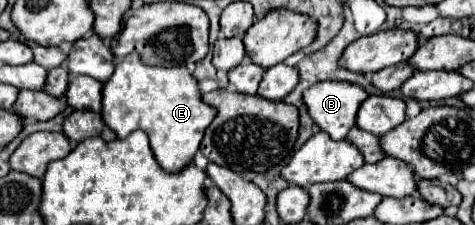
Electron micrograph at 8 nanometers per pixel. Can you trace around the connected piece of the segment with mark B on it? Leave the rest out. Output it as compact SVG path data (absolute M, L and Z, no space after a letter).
M328 80L314 84L304 92L304 102L312 120L332 136L332 140L344 140L350 128L356 124L360 104L368 98L368 92L360 84L344 80Z

